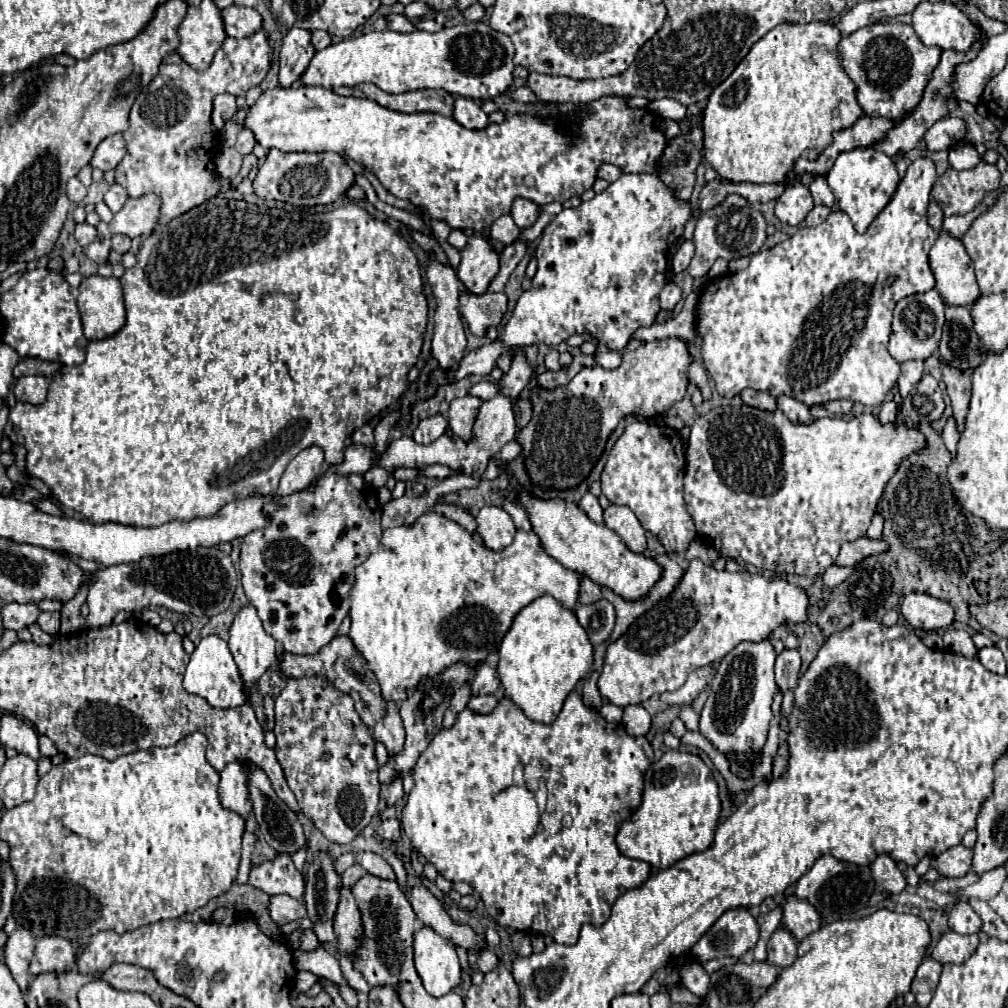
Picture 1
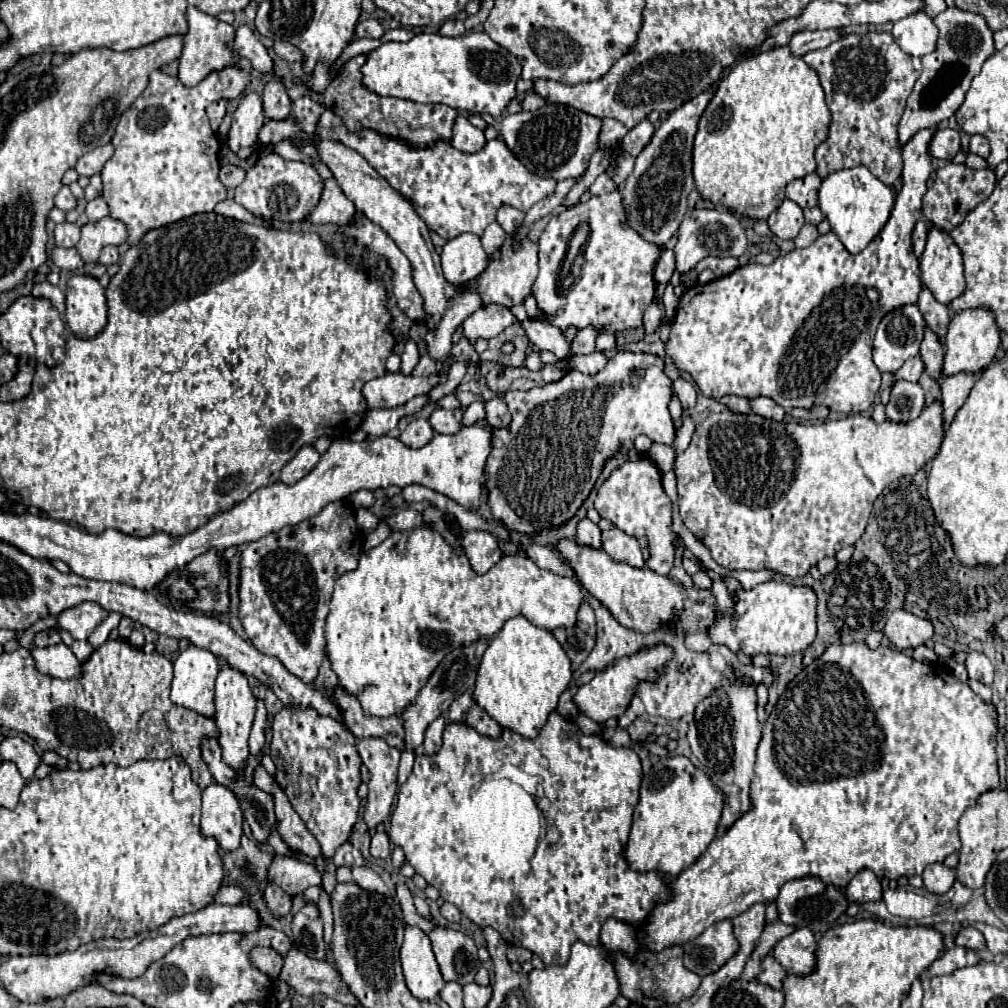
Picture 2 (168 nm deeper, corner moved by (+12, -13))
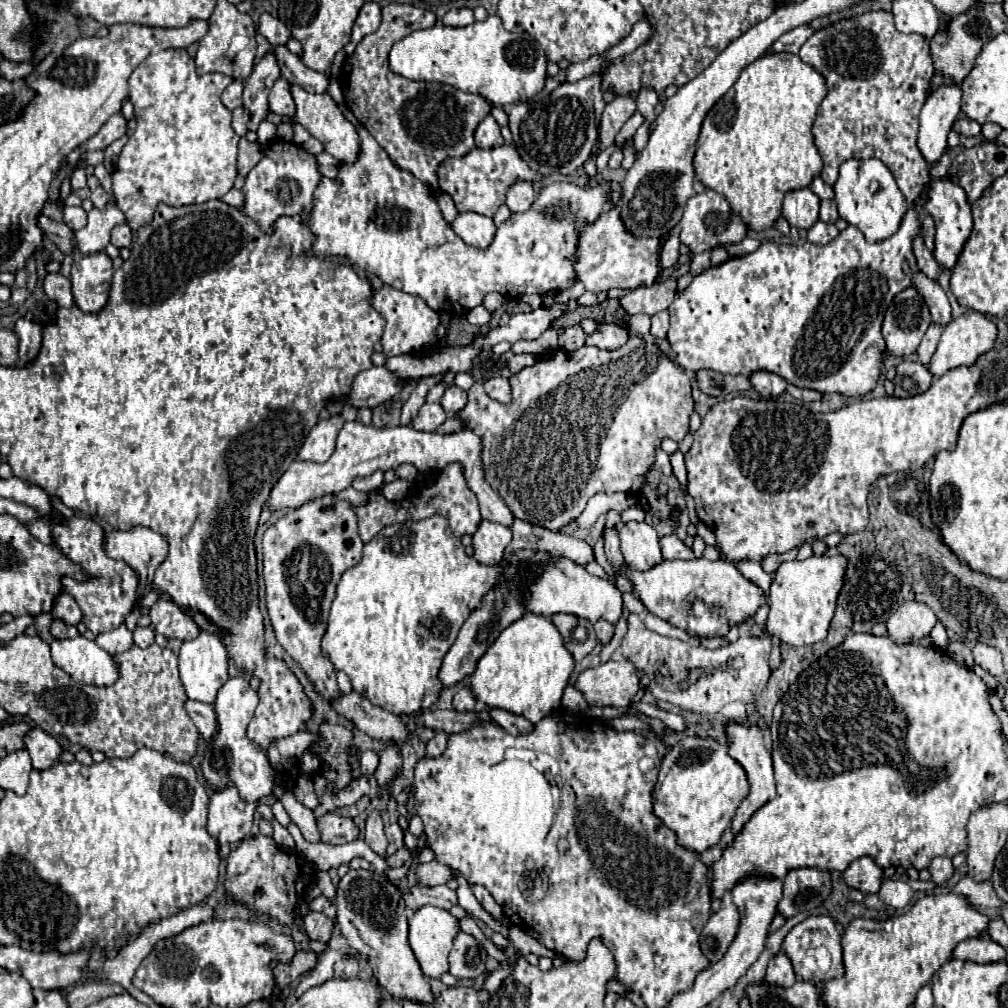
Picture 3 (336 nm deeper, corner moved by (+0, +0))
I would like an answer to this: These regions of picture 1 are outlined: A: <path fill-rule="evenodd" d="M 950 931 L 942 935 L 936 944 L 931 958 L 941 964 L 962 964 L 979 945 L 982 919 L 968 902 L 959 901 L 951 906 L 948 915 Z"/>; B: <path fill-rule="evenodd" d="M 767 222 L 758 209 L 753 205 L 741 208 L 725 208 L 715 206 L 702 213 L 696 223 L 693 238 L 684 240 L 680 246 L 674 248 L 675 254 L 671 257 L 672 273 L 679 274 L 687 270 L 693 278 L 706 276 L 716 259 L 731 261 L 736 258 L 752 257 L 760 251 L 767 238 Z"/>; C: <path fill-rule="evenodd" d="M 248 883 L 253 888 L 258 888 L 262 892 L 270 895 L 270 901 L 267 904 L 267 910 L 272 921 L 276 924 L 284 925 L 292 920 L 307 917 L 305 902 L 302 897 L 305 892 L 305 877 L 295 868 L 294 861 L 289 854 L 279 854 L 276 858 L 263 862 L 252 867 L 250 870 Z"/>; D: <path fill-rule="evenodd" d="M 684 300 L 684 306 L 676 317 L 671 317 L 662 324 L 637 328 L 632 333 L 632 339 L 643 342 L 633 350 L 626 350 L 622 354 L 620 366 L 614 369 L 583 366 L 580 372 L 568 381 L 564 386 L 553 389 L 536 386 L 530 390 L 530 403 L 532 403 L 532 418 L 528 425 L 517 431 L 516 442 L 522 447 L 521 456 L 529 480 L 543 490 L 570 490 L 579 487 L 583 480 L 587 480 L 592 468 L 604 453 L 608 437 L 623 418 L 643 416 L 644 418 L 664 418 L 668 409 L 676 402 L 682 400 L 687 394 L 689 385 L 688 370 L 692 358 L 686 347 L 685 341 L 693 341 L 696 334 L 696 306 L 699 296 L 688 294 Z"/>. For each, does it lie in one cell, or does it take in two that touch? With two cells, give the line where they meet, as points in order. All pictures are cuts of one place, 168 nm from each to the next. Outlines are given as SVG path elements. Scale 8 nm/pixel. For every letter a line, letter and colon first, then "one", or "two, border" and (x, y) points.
A: two, border (950, 931), (962, 934), (977, 933)
B: two, border (691, 239), (694, 251), (687, 269)
C: two, border (270, 895), (285, 893), (301, 898)
D: two, border (684, 341), (680, 337), (668, 336), (655, 338), (643, 343)

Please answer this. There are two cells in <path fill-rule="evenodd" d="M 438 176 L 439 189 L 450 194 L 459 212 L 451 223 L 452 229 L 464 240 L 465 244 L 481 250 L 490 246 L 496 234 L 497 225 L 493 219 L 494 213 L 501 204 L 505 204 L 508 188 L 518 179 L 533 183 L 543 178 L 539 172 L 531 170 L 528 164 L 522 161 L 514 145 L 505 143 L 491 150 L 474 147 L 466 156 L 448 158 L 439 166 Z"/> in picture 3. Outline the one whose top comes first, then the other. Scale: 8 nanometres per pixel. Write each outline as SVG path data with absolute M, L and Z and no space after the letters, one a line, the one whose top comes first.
M503 144L498 148L491 150L482 150L481 148L474 147L471 152L466 156L458 158L448 158L442 162L438 170L439 176L439 189L443 192L450 194L454 205L458 212L477 212L483 216L494 217L494 213L498 210L501 204L505 204L506 191L508 188L515 184L516 180L522 179L527 182L533 183L540 181L543 176L539 172L531 170L526 162L522 161L520 153L516 151L514 145Z
M477 212L458 213L451 227L465 244L481 250L490 246L497 231L493 217L483 216Z

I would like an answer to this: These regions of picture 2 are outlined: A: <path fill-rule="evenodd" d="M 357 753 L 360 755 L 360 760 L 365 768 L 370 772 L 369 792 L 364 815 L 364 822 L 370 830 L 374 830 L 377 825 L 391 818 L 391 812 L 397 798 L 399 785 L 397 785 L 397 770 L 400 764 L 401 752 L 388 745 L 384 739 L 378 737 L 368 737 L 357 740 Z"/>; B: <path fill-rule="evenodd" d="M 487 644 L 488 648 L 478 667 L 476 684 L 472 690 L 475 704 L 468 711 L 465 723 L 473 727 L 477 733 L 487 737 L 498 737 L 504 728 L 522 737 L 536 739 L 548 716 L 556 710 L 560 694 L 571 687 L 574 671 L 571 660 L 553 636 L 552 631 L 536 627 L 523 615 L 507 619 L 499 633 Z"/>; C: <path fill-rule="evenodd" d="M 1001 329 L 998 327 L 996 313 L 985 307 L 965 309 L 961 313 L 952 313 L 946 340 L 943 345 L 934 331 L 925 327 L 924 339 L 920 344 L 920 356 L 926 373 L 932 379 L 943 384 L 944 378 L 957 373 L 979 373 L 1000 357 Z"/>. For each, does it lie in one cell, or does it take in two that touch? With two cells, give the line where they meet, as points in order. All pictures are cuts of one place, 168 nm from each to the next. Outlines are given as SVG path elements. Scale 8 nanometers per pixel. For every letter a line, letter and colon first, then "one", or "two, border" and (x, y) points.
A: one
B: two, border (475, 704), (479, 705), (502, 728)
C: two, border (944, 345), (943, 366), (941, 368), (944, 377)

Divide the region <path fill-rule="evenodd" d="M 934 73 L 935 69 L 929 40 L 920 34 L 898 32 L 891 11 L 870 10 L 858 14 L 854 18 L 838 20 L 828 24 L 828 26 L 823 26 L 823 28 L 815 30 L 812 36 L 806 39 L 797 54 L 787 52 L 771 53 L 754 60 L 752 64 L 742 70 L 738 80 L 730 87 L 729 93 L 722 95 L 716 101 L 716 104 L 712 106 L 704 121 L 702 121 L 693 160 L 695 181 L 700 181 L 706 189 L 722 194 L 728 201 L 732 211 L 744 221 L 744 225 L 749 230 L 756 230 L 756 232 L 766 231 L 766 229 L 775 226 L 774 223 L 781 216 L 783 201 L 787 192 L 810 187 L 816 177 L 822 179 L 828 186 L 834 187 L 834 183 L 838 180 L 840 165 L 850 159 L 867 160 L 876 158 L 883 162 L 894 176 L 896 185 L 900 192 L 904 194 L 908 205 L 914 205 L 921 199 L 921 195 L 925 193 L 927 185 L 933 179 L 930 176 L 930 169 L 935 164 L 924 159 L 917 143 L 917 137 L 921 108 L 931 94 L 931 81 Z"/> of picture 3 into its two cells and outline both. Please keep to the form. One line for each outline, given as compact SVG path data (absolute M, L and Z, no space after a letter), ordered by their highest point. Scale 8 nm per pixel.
M870 10L815 30L797 55L824 77L828 89L812 125L814 144L823 161L819 178L834 187L843 162L876 158L888 167L908 205L917 203L933 179L930 169L935 165L924 159L917 143L921 108L931 94L935 73L929 40L920 34L898 32L891 11Z
M781 52L760 56L742 70L729 93L716 101L702 121L693 160L695 181L722 194L749 230L760 232L774 227L787 192L810 187L821 174L823 161L814 144L812 125L827 93L824 77L797 54Z

